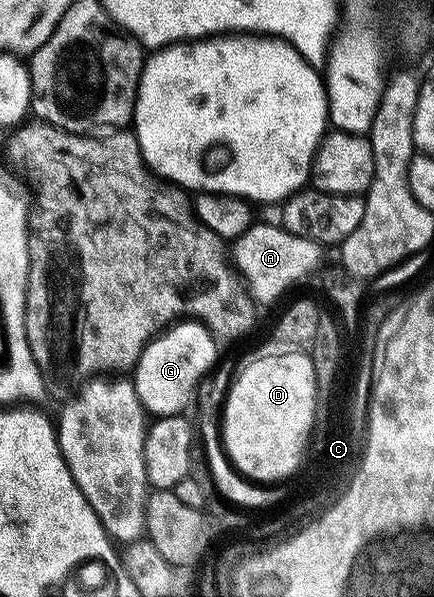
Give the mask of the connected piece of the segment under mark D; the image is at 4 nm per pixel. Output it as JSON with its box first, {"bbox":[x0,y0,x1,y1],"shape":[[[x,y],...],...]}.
{"bbox":[222,350,317,482],"shape":[[[280,350],[277,356],[260,356],[257,360],[252,360],[240,373],[235,373],[236,381],[227,389],[226,397],[228,401],[224,404],[224,414],[222,413],[222,439],[223,448],[231,460],[233,467],[241,476],[253,482],[284,482],[282,480],[293,475],[296,465],[296,452],[300,452],[300,447],[304,445],[304,436],[308,436],[308,424],[312,424],[312,376],[317,373],[314,370],[314,362],[311,361],[309,353],[304,350]]]}

